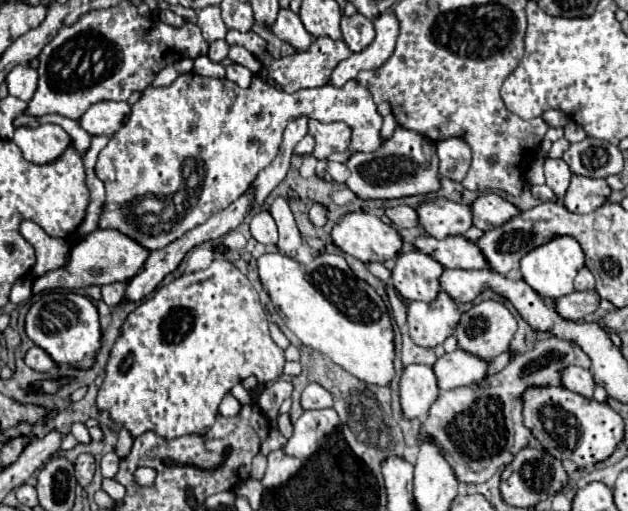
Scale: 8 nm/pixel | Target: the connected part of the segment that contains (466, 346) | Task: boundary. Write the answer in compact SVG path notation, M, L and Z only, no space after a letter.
M481 301L479 305L473 305L469 311L465 311L459 319L459 327L455 329L455 337L459 343L459 349L483 359L493 361L497 355L509 349L509 343L517 331L517 321L511 315L511 311L501 301Z

